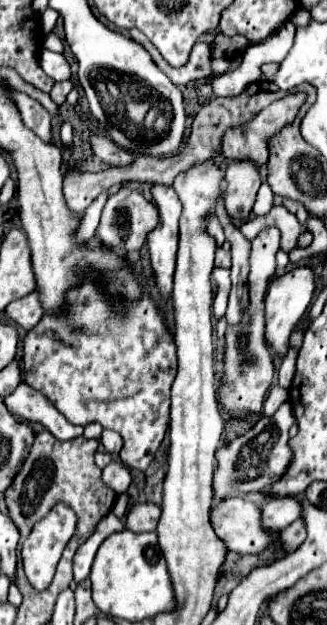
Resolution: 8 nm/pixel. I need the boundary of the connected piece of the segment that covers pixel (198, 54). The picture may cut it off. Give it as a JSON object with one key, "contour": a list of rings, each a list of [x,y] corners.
{"contour":[[[134,29],[132,31],[132,39],[138,41],[140,45],[144,45],[152,57],[152,61],[168,75],[168,79],[174,83],[174,85],[186,85],[190,81],[198,81],[198,79],[210,79],[214,75],[212,71],[212,65],[210,65],[210,47],[206,43],[196,43],[194,49],[192,49],[192,55],[190,55],[190,61],[184,65],[184,67],[178,67],[174,69],[172,65],[168,65],[162,55],[158,53],[158,49],[138,31]]]}

